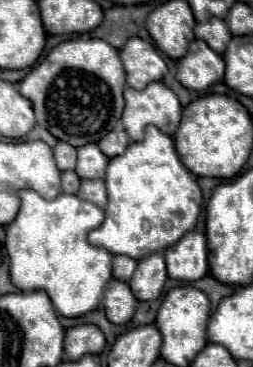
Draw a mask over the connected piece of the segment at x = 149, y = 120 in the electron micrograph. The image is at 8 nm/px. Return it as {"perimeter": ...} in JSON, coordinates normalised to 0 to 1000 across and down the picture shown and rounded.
{"perimeter":[[[640,221],[593,226],[561,248],[490,248],[498,292],[482,308],[482,335],[522,384],[561,384],[577,341],[617,341],[632,357],[680,368],[711,335],[719,286],[696,253]]]}

